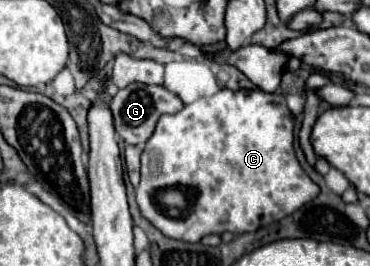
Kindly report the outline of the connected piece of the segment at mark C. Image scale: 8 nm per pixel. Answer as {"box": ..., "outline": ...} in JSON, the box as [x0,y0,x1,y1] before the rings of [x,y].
{"box":[136,88,320,242],"outline":[[[222,88],[216,94],[212,94],[210,98],[196,100],[196,102],[184,106],[180,112],[164,114],[164,118],[160,118],[152,138],[146,142],[144,152],[142,152],[142,180],[140,180],[140,186],[136,188],[136,202],[140,206],[142,216],[146,220],[150,220],[150,224],[156,226],[164,236],[174,238],[174,240],[182,240],[182,242],[200,242],[208,234],[254,232],[254,230],[262,228],[262,226],[270,224],[274,220],[274,216],[278,216],[278,220],[280,220],[280,218],[296,212],[300,206],[314,200],[318,194],[320,194],[320,186],[310,180],[310,176],[302,170],[300,162],[296,160],[296,152],[294,152],[294,120],[292,120],[290,108],[286,106],[284,94],[280,90],[268,94],[268,92],[262,92],[262,90],[236,90],[234,92],[234,90]]]}

